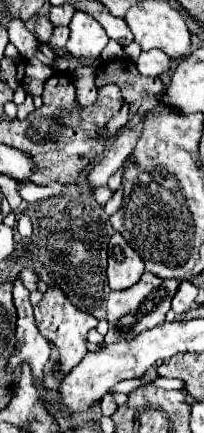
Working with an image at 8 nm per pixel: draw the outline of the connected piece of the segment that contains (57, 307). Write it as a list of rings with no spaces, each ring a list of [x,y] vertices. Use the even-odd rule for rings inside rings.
[[[50,288],[46,294],[44,294],[44,300],[34,308],[34,316],[36,316],[36,326],[40,330],[40,334],[44,338],[48,338],[60,352],[60,374],[68,374],[72,370],[72,366],[76,366],[84,354],[88,354],[88,332],[92,328],[96,328],[96,318],[92,314],[86,314],[86,312],[80,312],[76,306],[70,304],[70,300],[64,296],[62,290],[58,288]]]

